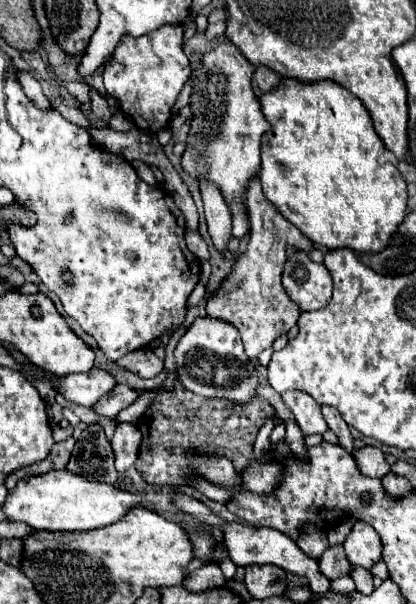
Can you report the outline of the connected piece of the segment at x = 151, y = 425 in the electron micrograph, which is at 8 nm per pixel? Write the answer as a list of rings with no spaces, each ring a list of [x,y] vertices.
[[[176,384],[172,394],[160,394],[158,400],[142,414],[138,428],[142,432],[140,454],[136,460],[136,470],[150,484],[186,484],[186,478],[194,472],[188,470],[190,464],[182,458],[184,452],[214,452],[228,456],[238,472],[244,472],[252,462],[252,448],[256,434],[266,416],[274,418],[272,406],[256,396],[244,408],[234,406],[226,400],[214,400],[196,396],[190,390],[184,390],[182,384]]]

